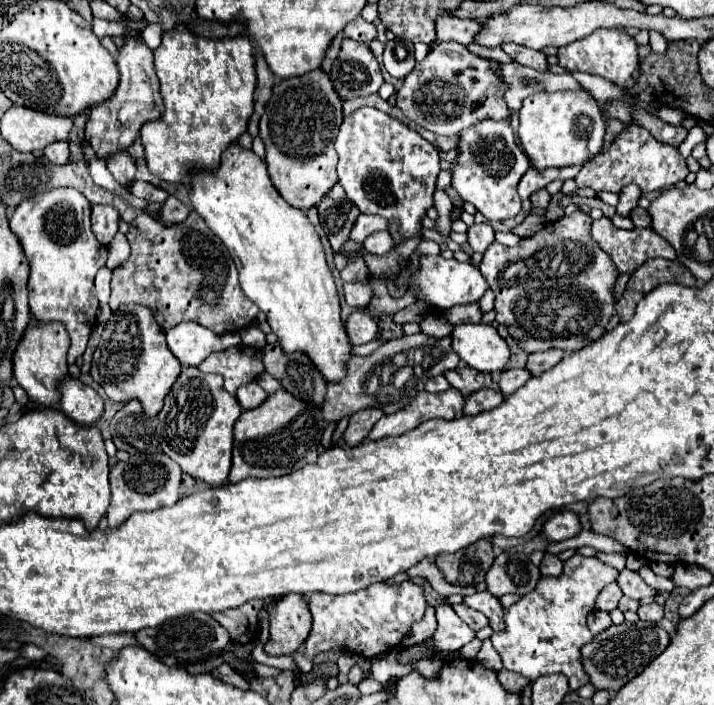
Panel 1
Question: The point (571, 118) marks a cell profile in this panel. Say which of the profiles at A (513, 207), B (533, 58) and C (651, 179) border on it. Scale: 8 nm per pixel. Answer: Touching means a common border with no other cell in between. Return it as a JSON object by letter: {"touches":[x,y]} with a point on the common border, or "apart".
{"A":{"touches":[522,149]},"B":"apart","C":{"touches":[591,157]}}

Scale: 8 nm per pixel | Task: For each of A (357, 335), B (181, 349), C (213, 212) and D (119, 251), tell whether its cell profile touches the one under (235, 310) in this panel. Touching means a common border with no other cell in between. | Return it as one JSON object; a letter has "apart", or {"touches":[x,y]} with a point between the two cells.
{"A":"apart","B":{"touches":[203,326]},"C":{"touches":[237,271]},"D":{"touches":[129,253]}}

